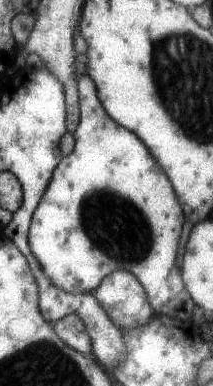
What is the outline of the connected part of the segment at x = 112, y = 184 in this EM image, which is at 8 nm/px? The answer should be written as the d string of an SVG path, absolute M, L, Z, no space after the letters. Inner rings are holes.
M86 72L81 75L80 85L80 123L73 133L75 145L73 151L61 161L53 185L48 185L49 193L37 209L37 217L32 217L29 229L29 247L41 262L45 275L55 287L65 293L94 293L101 281L113 271L125 270L132 273L144 286L145 293L155 313L179 318L183 322L192 322L193 302L187 307L187 293L177 267L177 251L181 241L181 227L185 223L185 210L177 201L176 190L168 173L157 163L148 146L130 129L109 117L100 100L96 82Z

